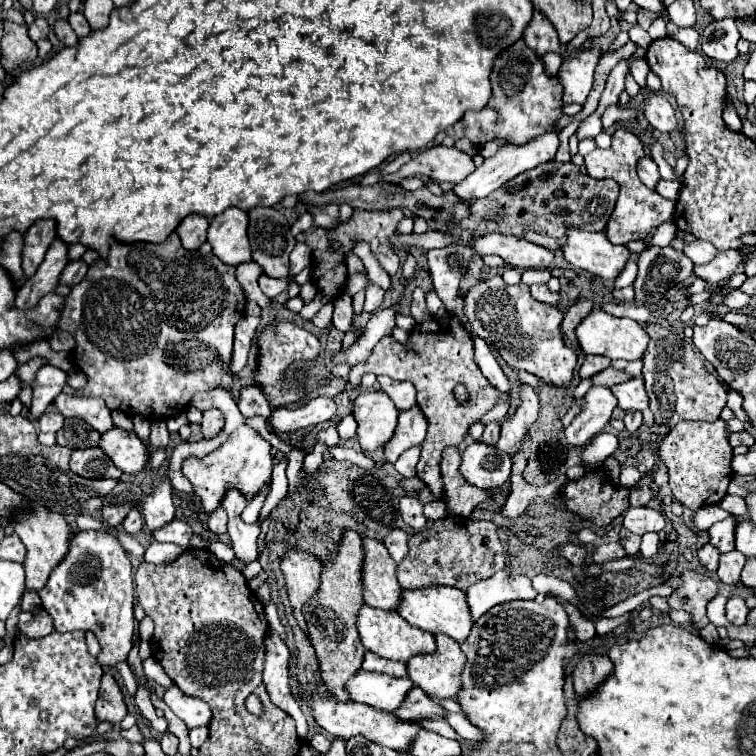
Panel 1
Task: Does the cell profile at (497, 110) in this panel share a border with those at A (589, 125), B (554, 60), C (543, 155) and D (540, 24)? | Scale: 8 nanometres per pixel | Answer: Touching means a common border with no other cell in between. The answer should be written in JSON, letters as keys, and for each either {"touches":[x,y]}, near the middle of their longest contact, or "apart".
{"A":"apart","B":{"touches":[545,68]},"C":{"touches":[530,139]},"D":{"touches":[531,48]}}

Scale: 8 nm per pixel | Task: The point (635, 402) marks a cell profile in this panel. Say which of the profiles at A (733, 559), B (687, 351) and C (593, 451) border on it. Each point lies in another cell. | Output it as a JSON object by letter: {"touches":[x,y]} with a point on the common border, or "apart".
{"A":"apart","B":{"touches":[645,390]},"C":"apart"}

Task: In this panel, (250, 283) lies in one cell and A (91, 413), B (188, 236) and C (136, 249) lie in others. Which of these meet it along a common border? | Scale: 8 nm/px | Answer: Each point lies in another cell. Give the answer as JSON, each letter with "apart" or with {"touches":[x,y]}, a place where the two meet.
{"A":"apart","B":"apart","C":{"touches":[239,284]}}

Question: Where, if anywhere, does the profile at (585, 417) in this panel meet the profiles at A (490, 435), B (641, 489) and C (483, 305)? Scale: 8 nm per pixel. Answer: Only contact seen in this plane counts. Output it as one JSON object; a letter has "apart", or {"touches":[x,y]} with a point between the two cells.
{"A":"apart","B":"apart","C":"apart"}

